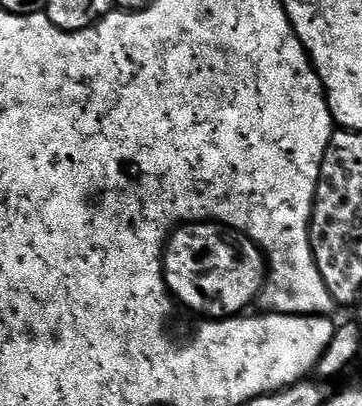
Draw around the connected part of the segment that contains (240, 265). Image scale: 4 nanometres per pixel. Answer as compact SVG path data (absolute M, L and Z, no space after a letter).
M185 223L175 228L171 232L170 239L165 244L163 252L163 276L167 282L167 287L171 290L172 296L180 304L183 303L191 311L196 311L197 314L203 315L199 317L206 317L207 319L229 319L238 317L248 310L250 303L254 304L259 298L259 292L263 290L263 281L267 277L267 261L263 258L263 251L250 239L247 235L242 235L239 231L233 231L229 227L224 227L221 223Z

